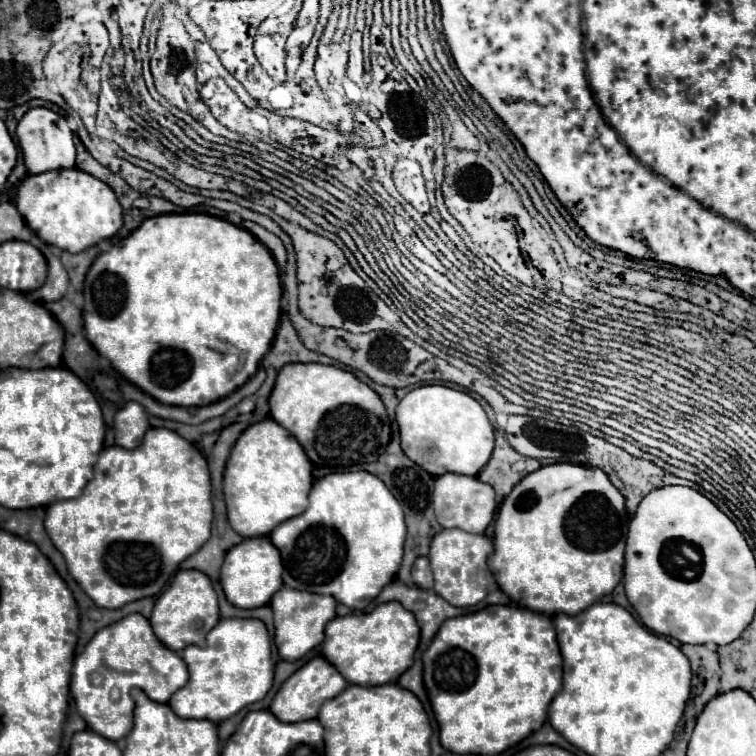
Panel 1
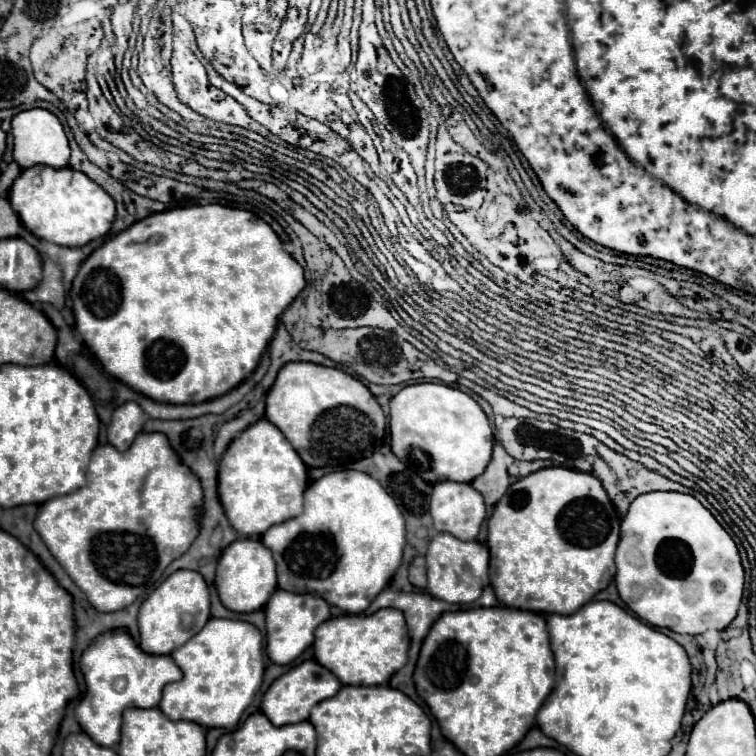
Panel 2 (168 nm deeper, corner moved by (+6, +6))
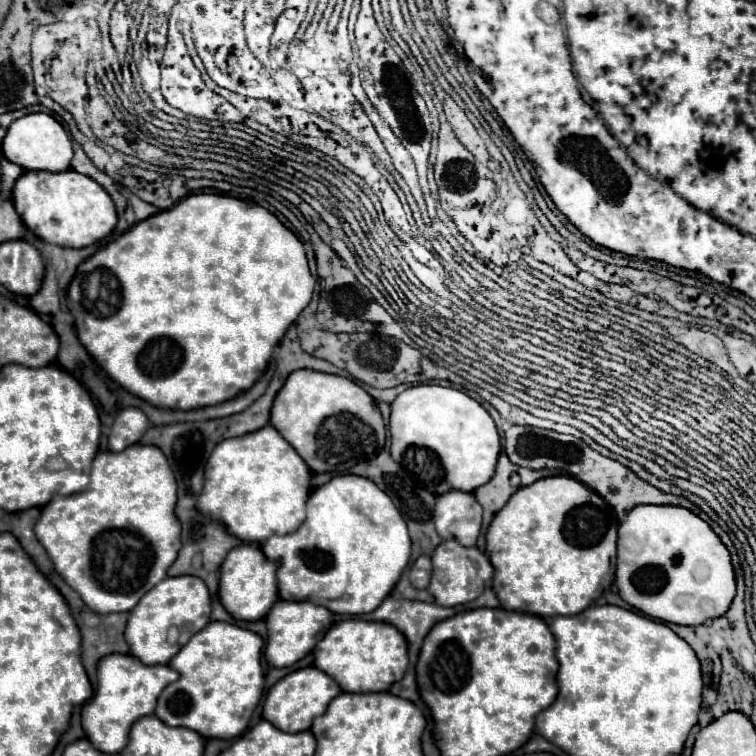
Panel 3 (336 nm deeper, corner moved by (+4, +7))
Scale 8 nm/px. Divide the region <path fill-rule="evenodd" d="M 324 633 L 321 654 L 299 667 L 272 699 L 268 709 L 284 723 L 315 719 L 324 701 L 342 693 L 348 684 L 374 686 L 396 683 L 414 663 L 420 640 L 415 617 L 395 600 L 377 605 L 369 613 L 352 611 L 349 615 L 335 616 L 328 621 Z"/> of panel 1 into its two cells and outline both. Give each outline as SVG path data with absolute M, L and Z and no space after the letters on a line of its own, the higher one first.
M387 601L386 604L377 605L369 613L352 611L349 615L335 616L328 621L325 629L325 637L320 649L322 657L325 657L350 685L374 686L386 683L396 683L399 677L414 663L413 657L418 649L420 640L419 624L408 609L403 608L399 601Z
M322 655L315 656L305 665L299 667L287 681L284 681L268 709L284 723L315 719L324 701L339 695L347 686L347 680L342 673L339 673L335 665L332 665Z

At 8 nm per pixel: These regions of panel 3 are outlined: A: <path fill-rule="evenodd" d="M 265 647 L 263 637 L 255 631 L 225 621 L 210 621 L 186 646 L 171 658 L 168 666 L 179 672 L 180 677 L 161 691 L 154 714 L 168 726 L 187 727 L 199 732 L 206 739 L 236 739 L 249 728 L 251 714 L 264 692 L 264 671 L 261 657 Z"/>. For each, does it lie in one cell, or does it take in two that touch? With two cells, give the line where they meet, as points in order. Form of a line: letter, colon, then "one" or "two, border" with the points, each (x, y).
A: one

